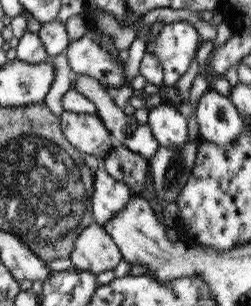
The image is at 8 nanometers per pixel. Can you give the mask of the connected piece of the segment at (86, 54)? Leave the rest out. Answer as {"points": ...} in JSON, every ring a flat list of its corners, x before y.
{"points":[[90,34,82,36,81,38,76,39,72,43,70,43,70,45,66,47,65,55,66,61,68,62,68,66,70,67,70,70,72,70,72,72,74,72,75,74,86,75,87,77,94,79,101,86,106,87,106,89,110,92,114,91,116,88,119,88,123,84,129,84,128,82,124,83,124,62,122,62,120,58,119,60,113,60,112,56,108,54,108,49,101,48,100,45,96,43,95,39,92,39]]}

